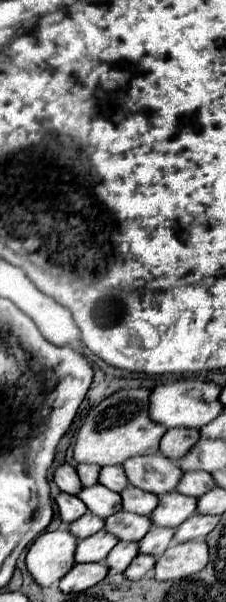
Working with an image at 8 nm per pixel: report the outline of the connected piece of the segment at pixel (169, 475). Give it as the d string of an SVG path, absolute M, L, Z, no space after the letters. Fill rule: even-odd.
M161 453L127 459L123 469L125 469L131 485L135 485L143 491L149 491L153 495L171 493L183 475L183 471Z

